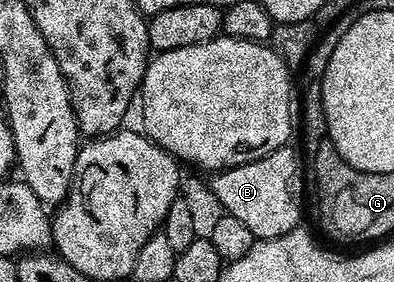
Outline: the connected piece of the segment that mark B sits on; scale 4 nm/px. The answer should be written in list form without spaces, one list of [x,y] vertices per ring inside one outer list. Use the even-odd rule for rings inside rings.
[[[292,148],[276,149],[263,159],[243,163],[212,174],[208,187],[228,216],[239,219],[251,231],[254,239],[266,241],[287,235],[302,224],[301,209],[293,194],[293,176],[297,173],[297,157]]]

